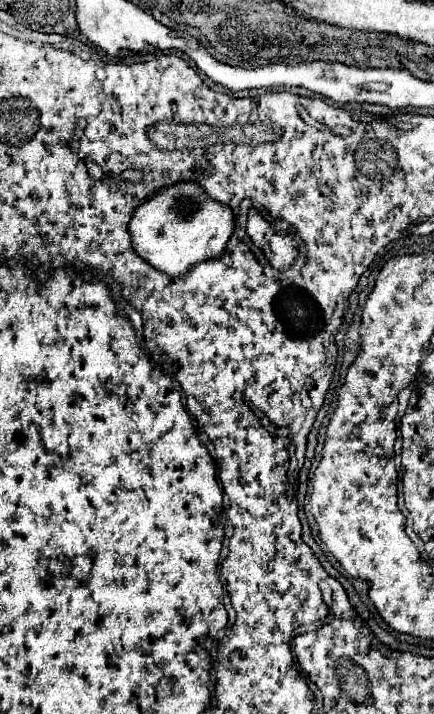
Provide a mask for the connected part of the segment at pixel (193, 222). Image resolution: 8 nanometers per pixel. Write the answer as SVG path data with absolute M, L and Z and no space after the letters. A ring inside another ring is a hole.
M178 183L142 203L142 207L134 211L128 229L132 233L132 247L142 259L166 275L178 277L194 263L222 255L222 249L234 231L234 215L226 205L214 203L196 183ZM180 199L192 199L194 211L180 215L180 207L176 207Z

